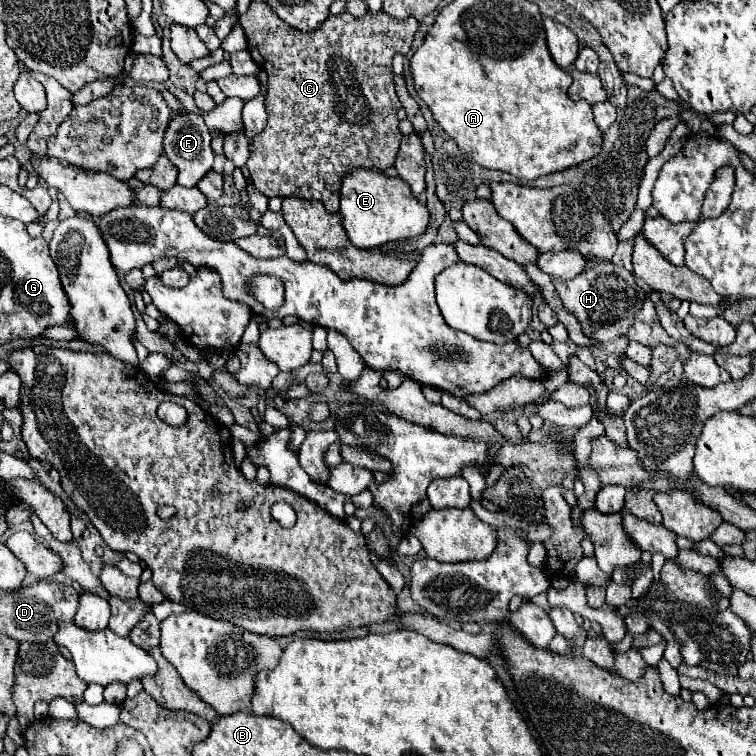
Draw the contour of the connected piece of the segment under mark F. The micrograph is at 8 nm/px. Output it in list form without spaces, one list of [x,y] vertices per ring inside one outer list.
[[[174,113],[164,139],[166,139],[164,141],[164,155],[180,171],[178,185],[182,185],[182,187],[194,187],[212,169],[212,165],[214,165],[214,153],[210,149],[210,131],[204,125],[202,117],[198,117],[194,113],[186,113],[186,115]]]

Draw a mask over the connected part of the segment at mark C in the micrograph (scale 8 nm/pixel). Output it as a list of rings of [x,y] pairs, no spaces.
[[[252,1],[248,11],[240,17],[246,33],[248,51],[254,63],[268,73],[268,93],[264,107],[268,123],[250,145],[250,159],[246,163],[254,187],[268,197],[300,197],[322,201],[330,213],[336,213],[340,201],[340,181],[350,169],[378,169],[394,165],[402,133],[398,131],[400,101],[394,87],[392,59],[396,53],[410,51],[418,21],[414,17],[394,19],[384,11],[366,11],[362,17],[350,13],[330,15],[314,31],[300,31],[284,23],[270,11],[266,3]]]

